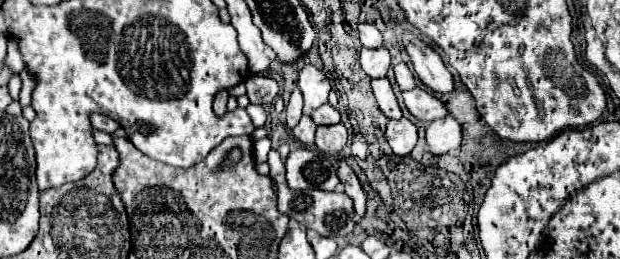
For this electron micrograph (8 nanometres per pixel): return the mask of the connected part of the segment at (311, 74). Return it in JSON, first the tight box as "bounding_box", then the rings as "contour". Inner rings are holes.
{"bounding_box":[299,64,329,114],"contour":[[[311,64],[301,66],[299,88],[301,88],[303,100],[305,100],[303,114],[311,114],[317,106],[327,102],[327,96],[329,96],[329,86],[325,86],[327,82],[329,82],[327,76],[319,68],[315,68]]]}

